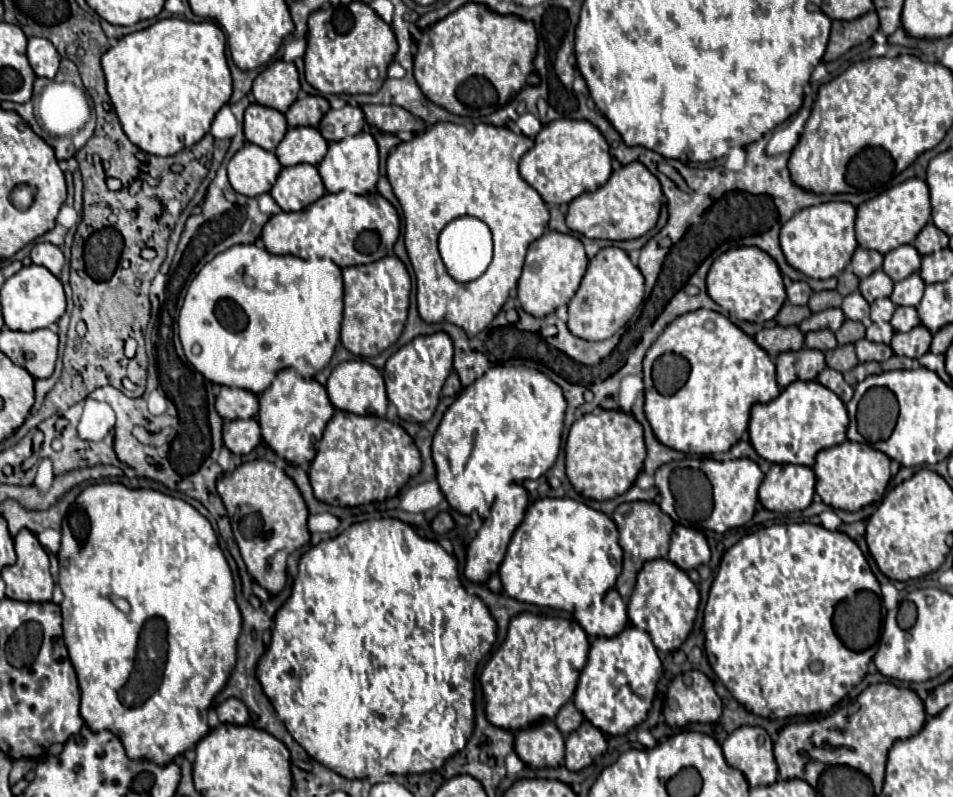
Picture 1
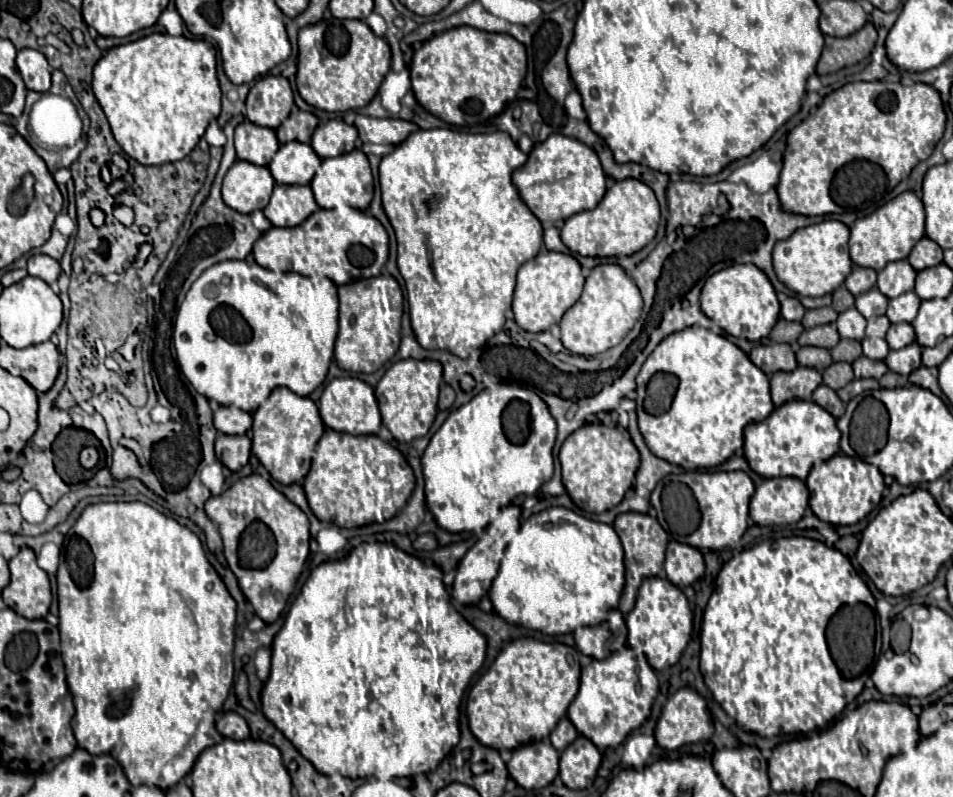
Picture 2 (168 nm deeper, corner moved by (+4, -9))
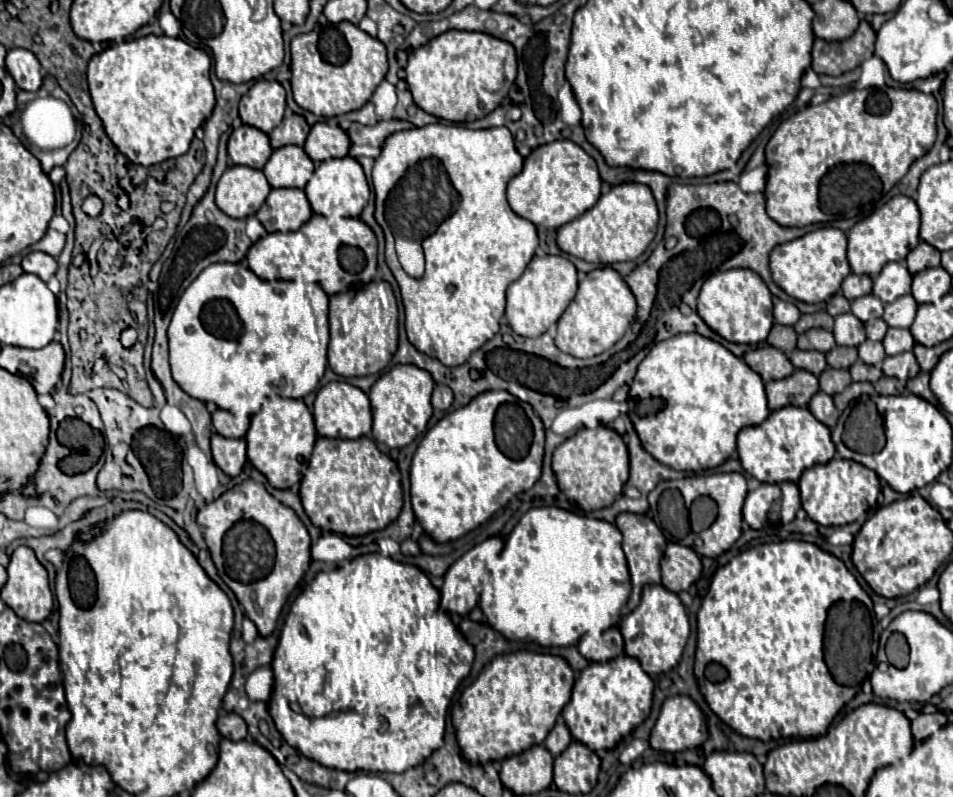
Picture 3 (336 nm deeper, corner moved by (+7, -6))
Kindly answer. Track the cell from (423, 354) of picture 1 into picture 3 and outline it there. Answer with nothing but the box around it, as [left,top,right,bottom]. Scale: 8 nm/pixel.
[368,364,434,448]

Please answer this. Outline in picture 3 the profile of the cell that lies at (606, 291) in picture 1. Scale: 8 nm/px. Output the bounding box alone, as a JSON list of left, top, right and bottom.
[554,266,636,358]

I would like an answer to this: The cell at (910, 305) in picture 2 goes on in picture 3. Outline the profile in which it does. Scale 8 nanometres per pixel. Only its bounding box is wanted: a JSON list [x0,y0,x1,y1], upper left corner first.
[884,294,918,328]

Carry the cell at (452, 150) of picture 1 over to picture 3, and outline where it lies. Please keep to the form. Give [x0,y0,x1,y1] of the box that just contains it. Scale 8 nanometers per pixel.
[372,124,538,366]

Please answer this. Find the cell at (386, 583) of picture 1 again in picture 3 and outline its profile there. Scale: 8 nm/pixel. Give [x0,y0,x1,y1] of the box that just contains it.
[268,554,474,772]

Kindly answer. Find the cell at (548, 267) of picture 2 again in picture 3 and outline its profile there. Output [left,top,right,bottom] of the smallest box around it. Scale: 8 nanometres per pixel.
[506,256,578,338]

